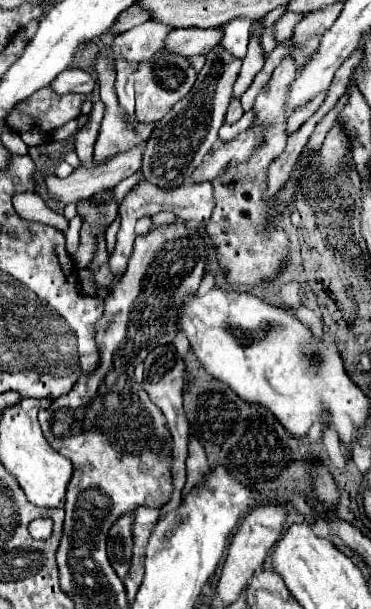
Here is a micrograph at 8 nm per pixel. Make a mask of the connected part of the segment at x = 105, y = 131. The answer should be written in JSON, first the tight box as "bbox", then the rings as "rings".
{"bbox":[95,59,155,163],"rings":[[[97,59],[97,73],[99,73],[99,87],[101,87],[101,99],[105,103],[105,119],[101,123],[99,139],[95,145],[95,163],[103,163],[109,155],[127,151],[135,147],[137,143],[143,143],[155,125],[143,125],[127,123],[127,115],[123,115],[123,109],[117,103],[115,93],[115,65],[107,59]]]}

